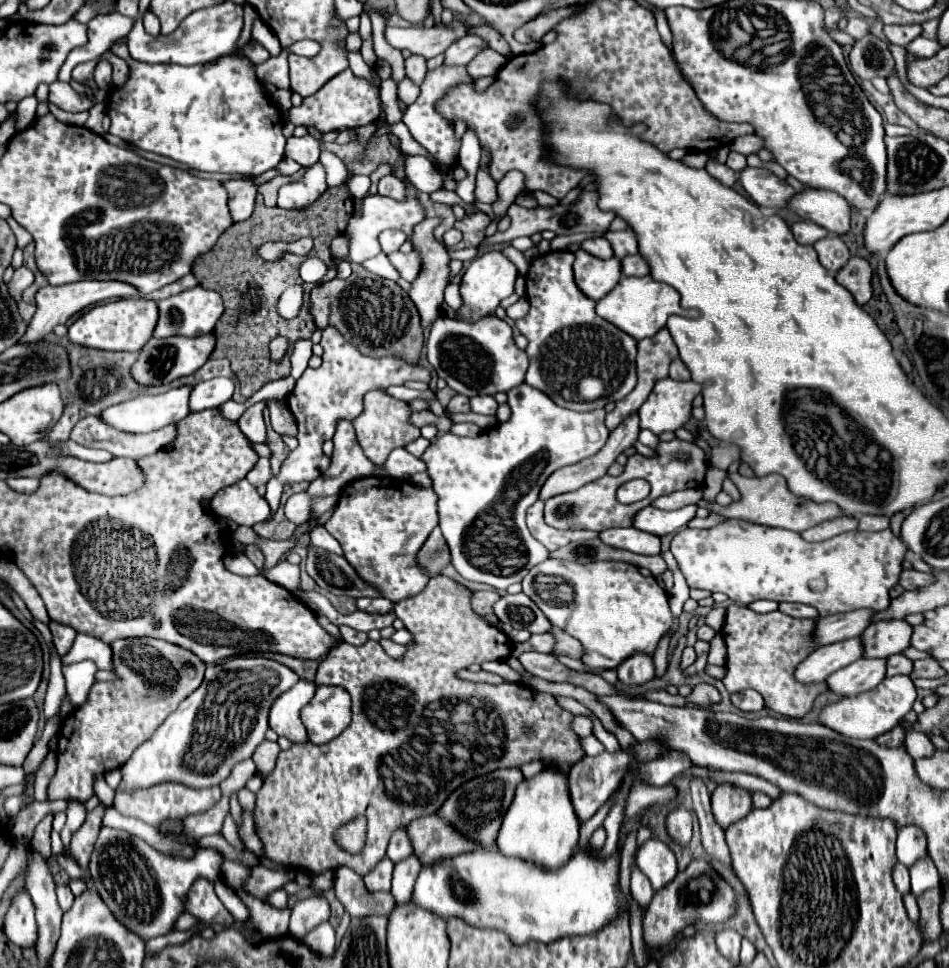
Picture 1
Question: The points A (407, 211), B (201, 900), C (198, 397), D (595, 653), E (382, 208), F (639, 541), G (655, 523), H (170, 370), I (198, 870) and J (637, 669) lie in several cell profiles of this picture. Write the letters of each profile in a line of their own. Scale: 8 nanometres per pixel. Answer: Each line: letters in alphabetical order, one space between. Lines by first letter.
A E
B
C
D
F
G
H
I
J

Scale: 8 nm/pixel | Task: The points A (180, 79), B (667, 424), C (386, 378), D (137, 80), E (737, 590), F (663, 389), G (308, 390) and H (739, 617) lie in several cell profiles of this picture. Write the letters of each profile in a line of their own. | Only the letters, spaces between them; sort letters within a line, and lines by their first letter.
A D
B F
C G
E
H

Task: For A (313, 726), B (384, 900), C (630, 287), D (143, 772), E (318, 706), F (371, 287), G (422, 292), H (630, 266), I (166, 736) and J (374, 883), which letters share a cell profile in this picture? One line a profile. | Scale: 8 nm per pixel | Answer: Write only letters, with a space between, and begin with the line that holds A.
A E
B
C
D I
F
G
H
J

